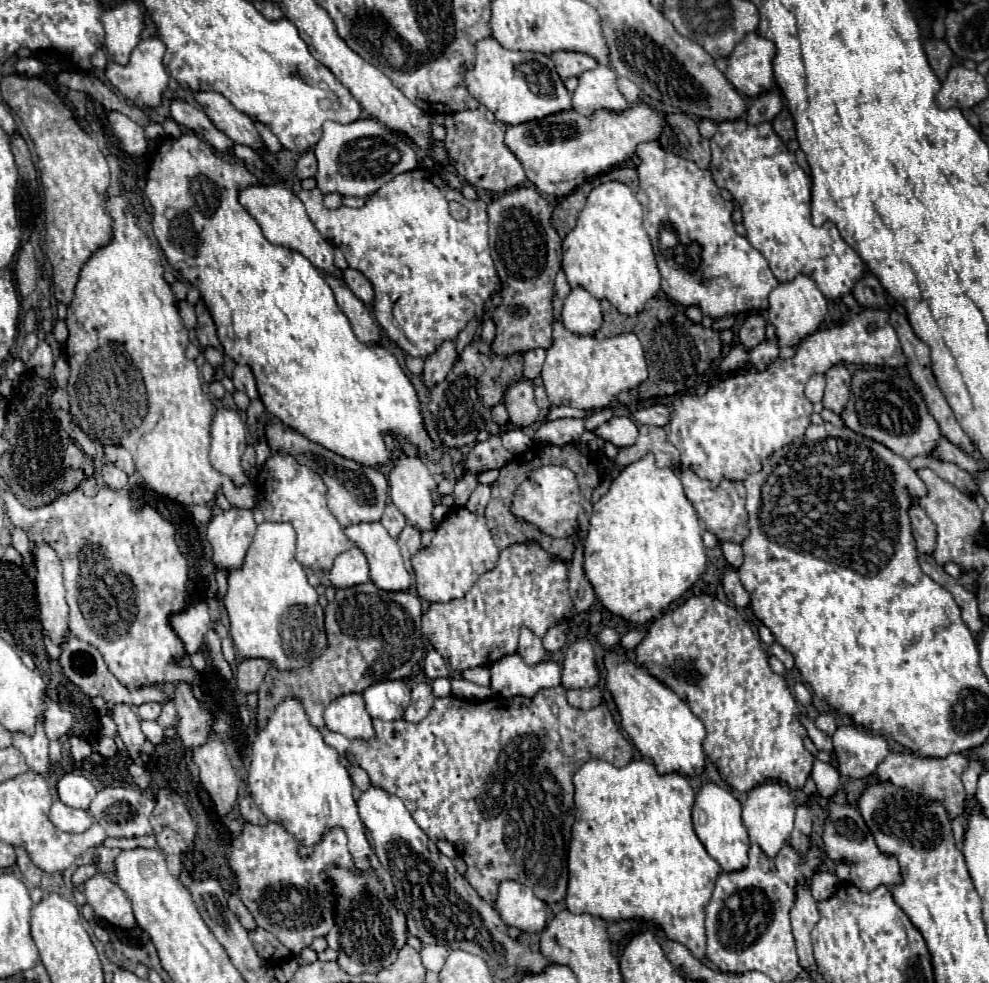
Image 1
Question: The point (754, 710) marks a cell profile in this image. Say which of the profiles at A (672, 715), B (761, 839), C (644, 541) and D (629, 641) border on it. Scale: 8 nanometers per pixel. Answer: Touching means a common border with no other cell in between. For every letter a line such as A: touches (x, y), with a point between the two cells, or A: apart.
A: touches (679, 697)
B: touches (767, 782)
C: touches (658, 616)
D: touches (642, 639)

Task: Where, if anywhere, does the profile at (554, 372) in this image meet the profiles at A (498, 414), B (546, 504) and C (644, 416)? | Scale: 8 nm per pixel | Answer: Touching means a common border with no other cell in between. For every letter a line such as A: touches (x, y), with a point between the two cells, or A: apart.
A: apart
B: apart
C: apart

